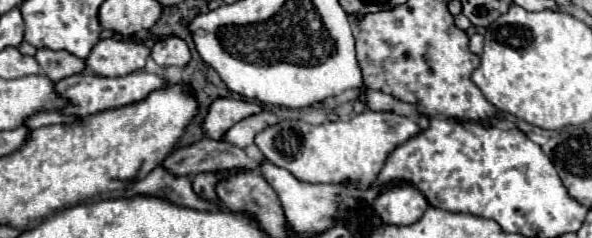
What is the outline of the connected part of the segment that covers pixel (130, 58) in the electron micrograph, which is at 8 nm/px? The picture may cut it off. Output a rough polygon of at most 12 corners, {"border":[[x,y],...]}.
{"border":[[98,41],[86,71],[116,77],[144,67],[150,49]]}

